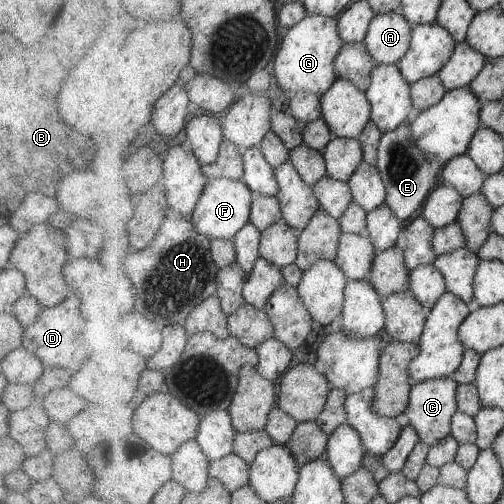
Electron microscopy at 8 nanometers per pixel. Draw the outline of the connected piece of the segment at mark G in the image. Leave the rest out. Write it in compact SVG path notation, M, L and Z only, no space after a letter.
M302 1L284 4L277 13L278 22L289 30L282 39L273 60L273 74L278 86L286 94L305 91L323 96L339 79L335 60L345 42L341 40L338 19L323 15L309 15Z

